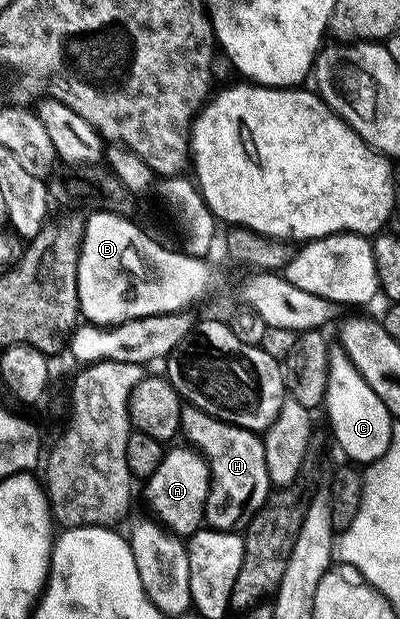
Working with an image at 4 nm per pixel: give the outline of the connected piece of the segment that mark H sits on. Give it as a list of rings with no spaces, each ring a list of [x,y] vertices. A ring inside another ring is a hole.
[[[189,406],[182,411],[180,430],[191,440],[187,441],[201,452],[210,467],[210,496],[206,500],[205,523],[221,532],[233,532],[249,524],[272,491],[268,462],[264,462],[262,436]]]

